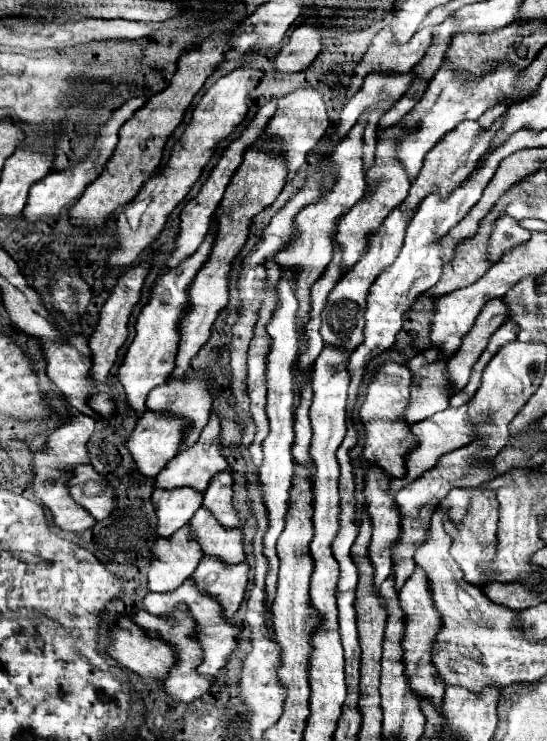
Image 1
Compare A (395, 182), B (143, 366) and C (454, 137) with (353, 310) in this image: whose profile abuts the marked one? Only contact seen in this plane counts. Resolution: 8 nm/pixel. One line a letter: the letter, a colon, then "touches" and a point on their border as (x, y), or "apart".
A: touches (367, 240)
B: apart
C: touches (404, 212)

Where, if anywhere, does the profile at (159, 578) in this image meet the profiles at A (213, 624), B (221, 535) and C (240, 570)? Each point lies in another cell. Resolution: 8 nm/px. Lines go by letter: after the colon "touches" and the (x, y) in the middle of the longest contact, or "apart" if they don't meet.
A: touches (170, 590)
B: touches (196, 540)
C: touches (197, 565)

